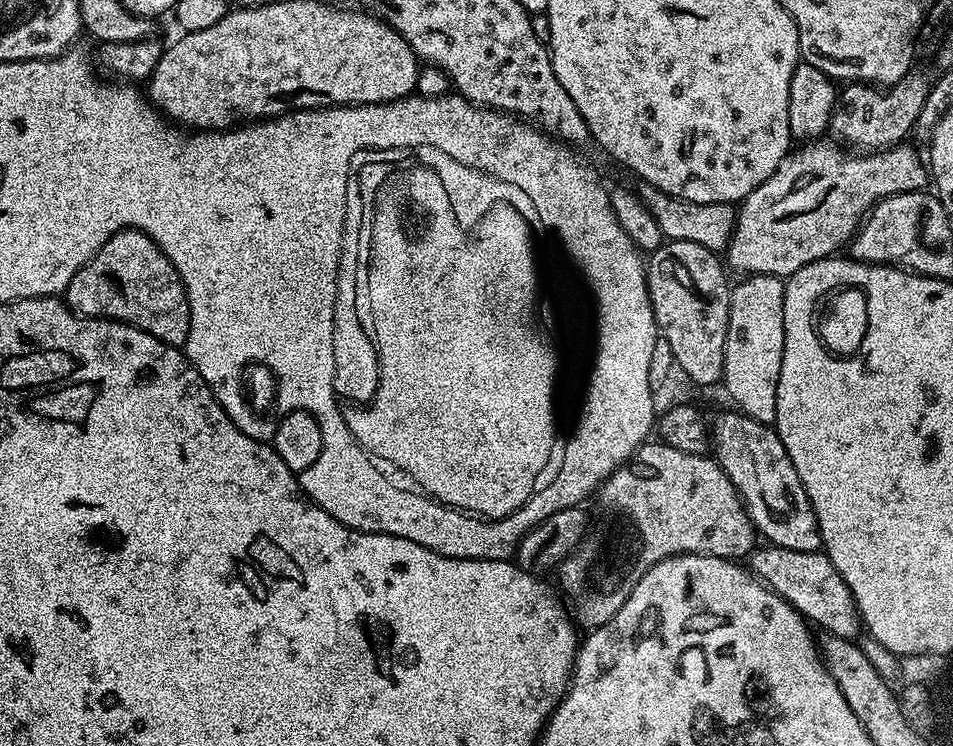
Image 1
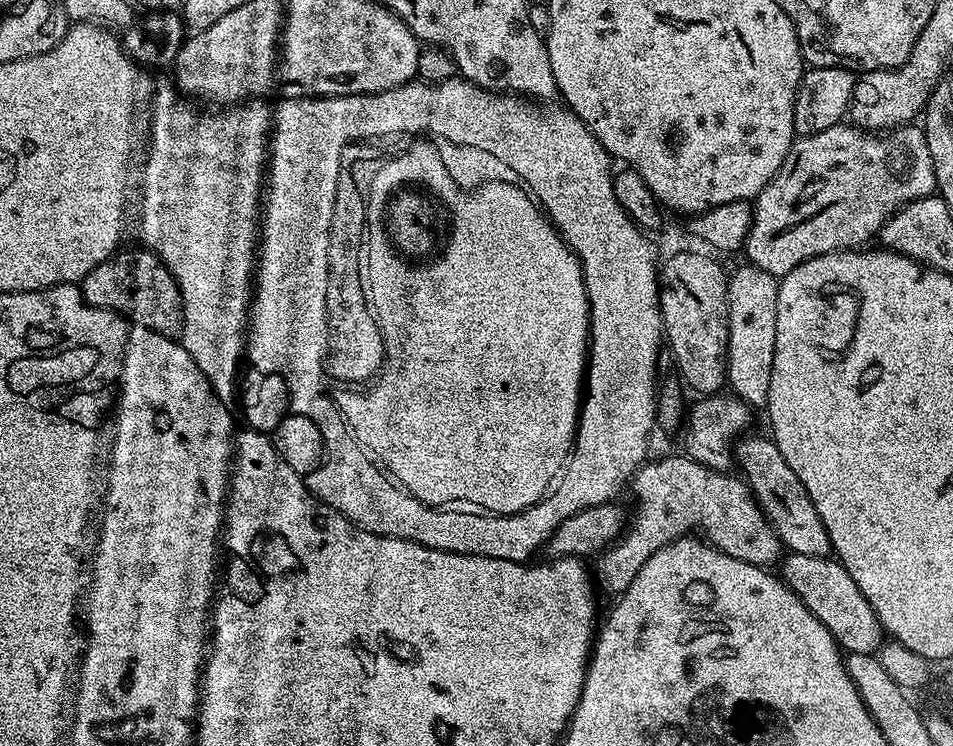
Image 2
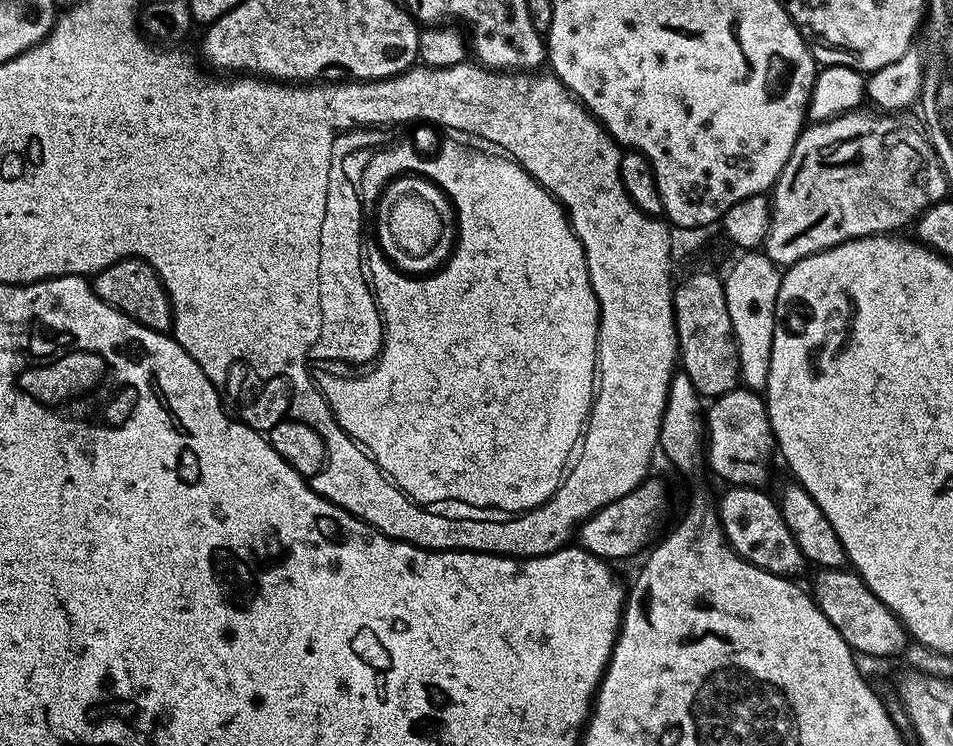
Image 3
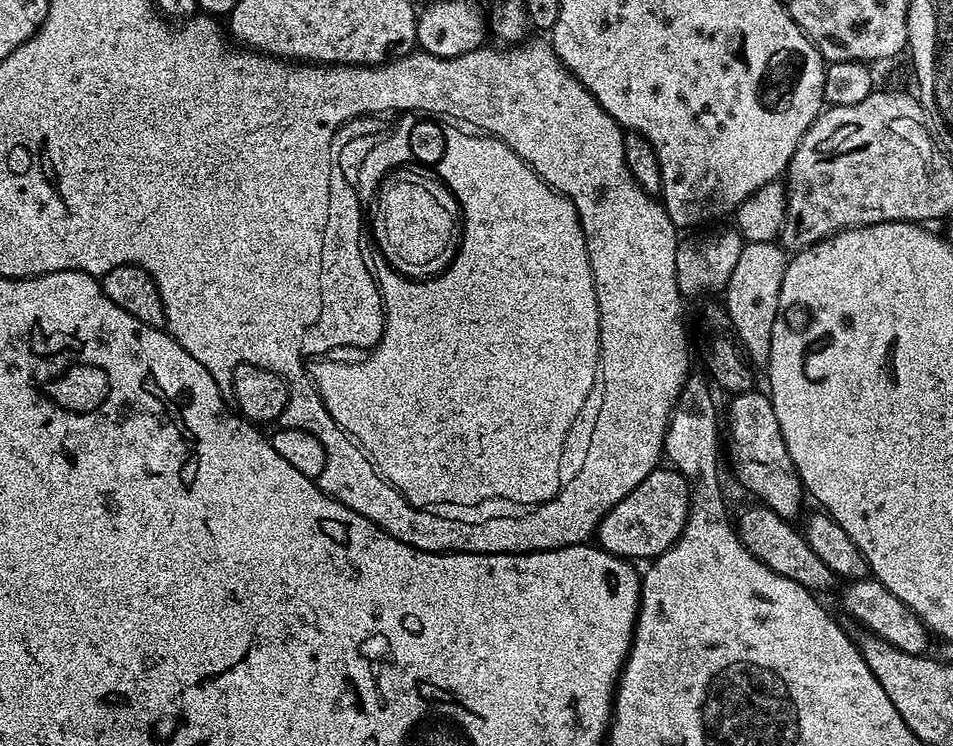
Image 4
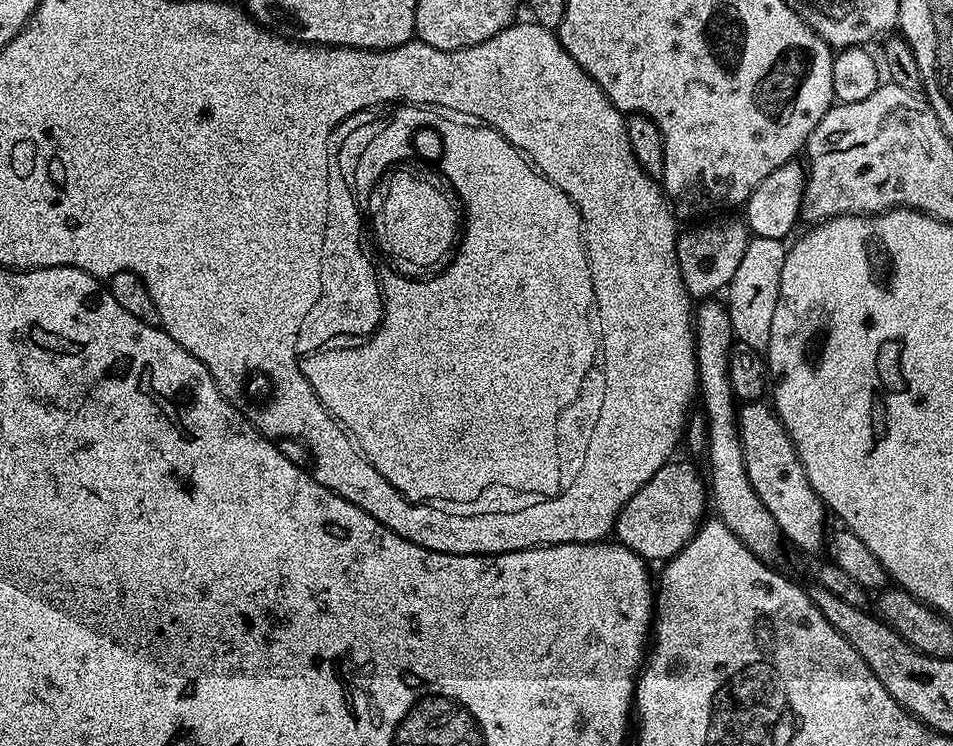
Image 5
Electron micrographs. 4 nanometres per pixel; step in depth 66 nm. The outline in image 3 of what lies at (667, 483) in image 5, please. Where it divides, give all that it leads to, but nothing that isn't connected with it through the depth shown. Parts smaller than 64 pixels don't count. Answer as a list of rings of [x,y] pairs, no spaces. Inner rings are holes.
[[[645,478],[630,494],[618,498],[618,502],[610,502],[610,506],[602,506],[590,518],[586,518],[578,529],[579,547],[585,548],[600,560],[617,562],[649,547],[648,539],[652,531],[660,524],[660,515],[668,504],[668,492],[660,480]]]

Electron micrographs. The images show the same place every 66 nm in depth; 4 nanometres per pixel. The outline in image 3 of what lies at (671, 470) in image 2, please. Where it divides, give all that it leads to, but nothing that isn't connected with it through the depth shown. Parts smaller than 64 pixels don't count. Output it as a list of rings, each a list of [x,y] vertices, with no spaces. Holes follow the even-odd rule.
[[[732,486],[728,493],[718,500],[720,525],[728,545],[734,549],[742,559],[750,562],[763,572],[778,574],[782,578],[799,577],[799,572],[806,568],[806,561],[802,550],[794,542],[794,536],[786,526],[780,513],[780,505],[764,493],[763,487],[746,488]]]

